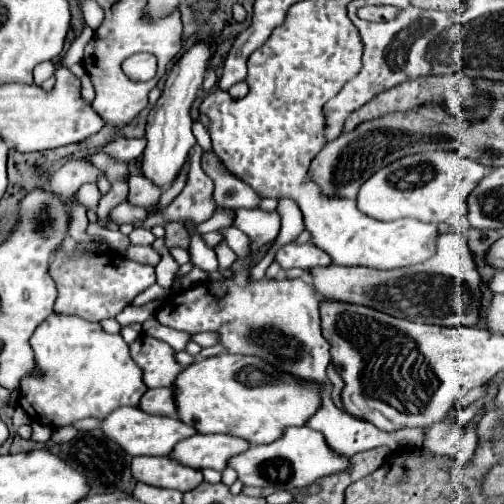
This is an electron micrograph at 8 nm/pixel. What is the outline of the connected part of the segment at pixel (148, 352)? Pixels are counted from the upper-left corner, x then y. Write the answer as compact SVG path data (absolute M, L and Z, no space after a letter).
M146 334L129 346L134 363L144 373L144 385L150 387L168 387L182 371L175 360L175 351L163 341Z

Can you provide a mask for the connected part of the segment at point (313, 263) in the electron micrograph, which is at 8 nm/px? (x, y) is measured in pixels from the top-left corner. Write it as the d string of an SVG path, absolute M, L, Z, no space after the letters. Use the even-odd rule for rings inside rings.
M288 243L276 253L276 261L282 265L282 269L290 269L290 267L310 269L332 263L330 255L326 255L326 251L318 249L314 243L306 243L306 245Z

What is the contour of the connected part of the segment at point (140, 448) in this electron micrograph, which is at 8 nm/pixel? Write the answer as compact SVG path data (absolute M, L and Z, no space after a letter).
M122 407L102 421L102 433L106 433L106 437L120 445L126 453L136 457L136 455L168 455L180 439L190 437L196 431L190 425L178 421L178 417L158 417L148 415L136 407Z

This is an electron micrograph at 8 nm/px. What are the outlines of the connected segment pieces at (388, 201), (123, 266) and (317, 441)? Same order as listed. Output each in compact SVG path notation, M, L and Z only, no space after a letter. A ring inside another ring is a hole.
M428 151L428 153L418 153L418 155L408 155L402 157L380 171L376 171L358 191L358 209L366 213L368 217L374 215L400 215L400 217L414 217L418 221L426 223L442 223L450 219L454 213L464 215L466 213L466 197L470 191L476 187L476 183L488 173L488 167L460 157L456 151Z
M60 247L50 263L50 277L56 281L58 299L54 311L66 315L78 315L86 321L114 319L136 295L154 285L154 267L126 259L116 251L88 253L70 247Z
M302 425L284 429L278 441L272 441L268 445L252 445L250 449L246 449L246 453L234 455L234 459L228 461L228 467L232 467L238 473L238 481L242 481L244 485L272 485L276 489L294 489L306 487L324 475L344 471L348 467L348 459L330 451L322 433Z

